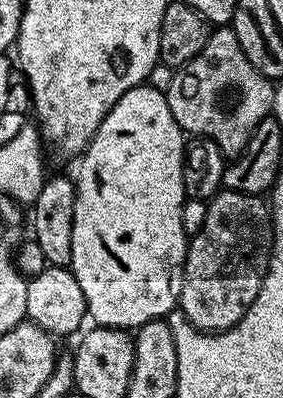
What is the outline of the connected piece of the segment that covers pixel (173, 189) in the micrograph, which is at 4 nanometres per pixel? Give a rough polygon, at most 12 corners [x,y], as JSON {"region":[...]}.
{"region":[[164,90],[107,112],[71,267],[98,326],[178,309],[187,135]]}

